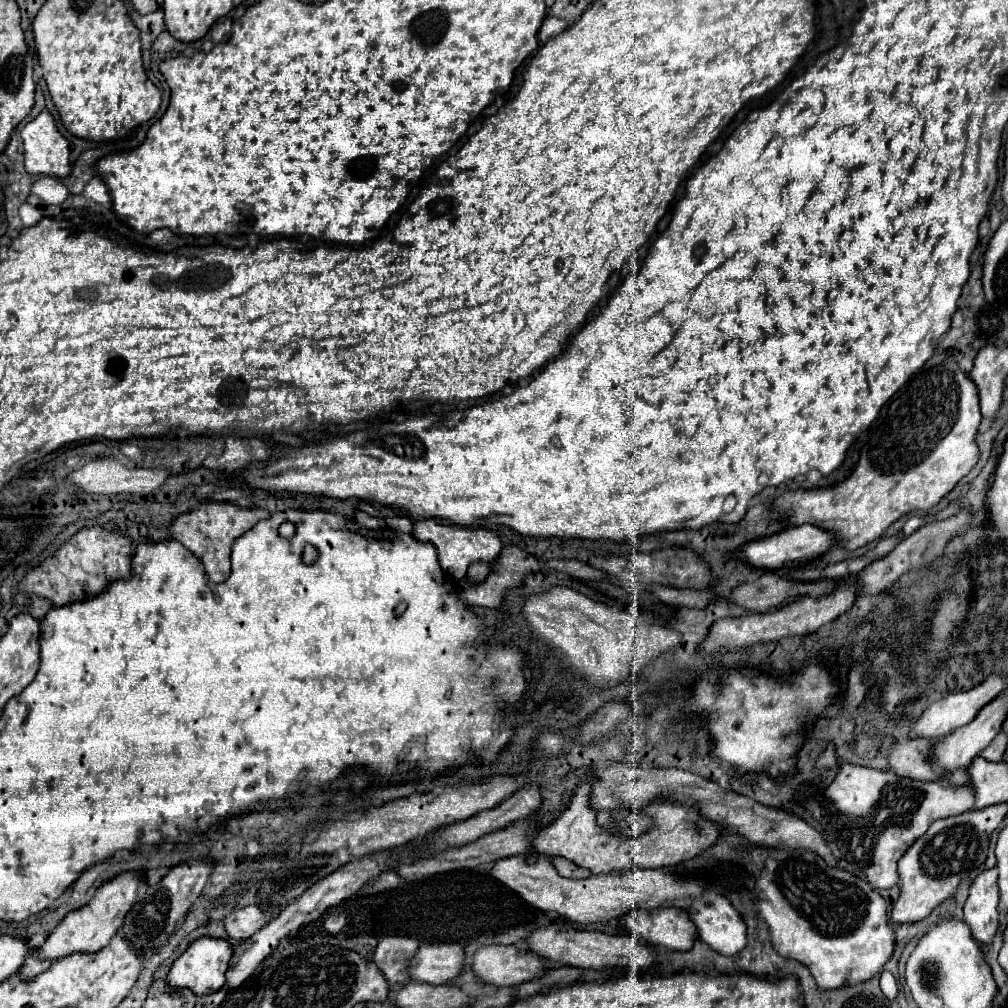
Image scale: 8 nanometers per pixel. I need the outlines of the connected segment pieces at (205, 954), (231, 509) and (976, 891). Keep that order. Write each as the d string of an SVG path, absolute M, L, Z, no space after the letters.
M201 936L193 940L187 950L171 964L171 972L167 982L175 988L189 988L195 996L205 996L217 992L225 984L225 972L229 968L229 960L233 956L233 946L227 940Z
M203 500L197 508L177 516L175 522L169 526L169 534L203 562L205 572L213 582L223 582L229 576L229 556L233 542L241 534L245 534L251 526L255 526L259 520L267 520L267 518L269 512L261 508L239 508L231 502Z
M997 868L983 870L969 886L969 896L963 906L963 920L971 926L971 934L977 942L989 944L999 926L999 890L997 890Z

